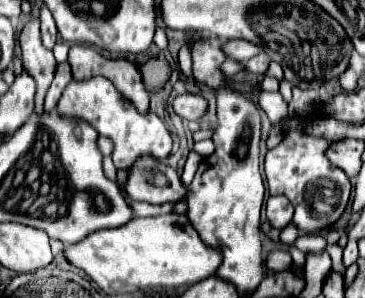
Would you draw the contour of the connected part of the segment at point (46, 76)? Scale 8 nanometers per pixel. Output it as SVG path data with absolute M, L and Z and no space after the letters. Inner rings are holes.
M31 19L19 35L21 43L21 63L25 71L35 79L35 113L43 113L43 99L53 81L57 61L49 49L43 47L39 35L39 19Z

